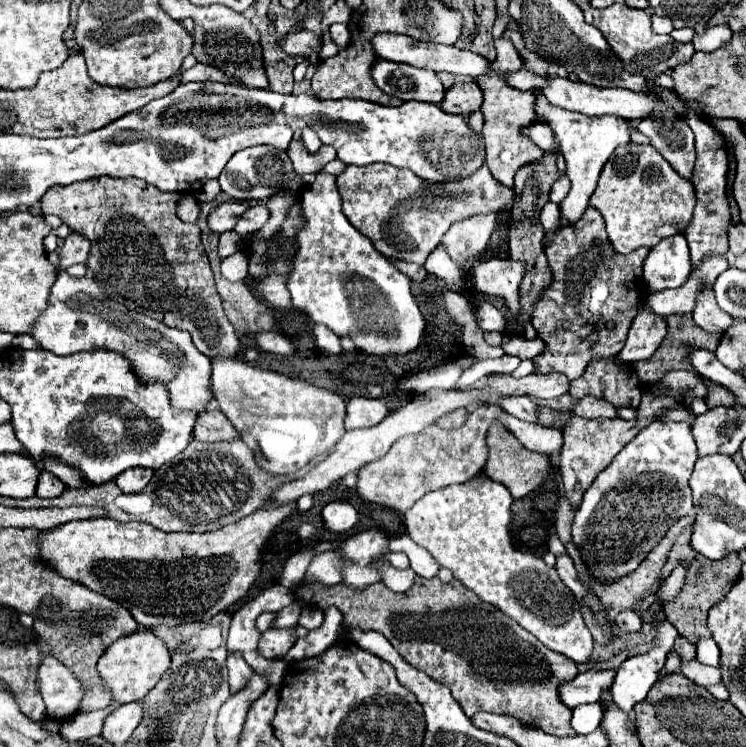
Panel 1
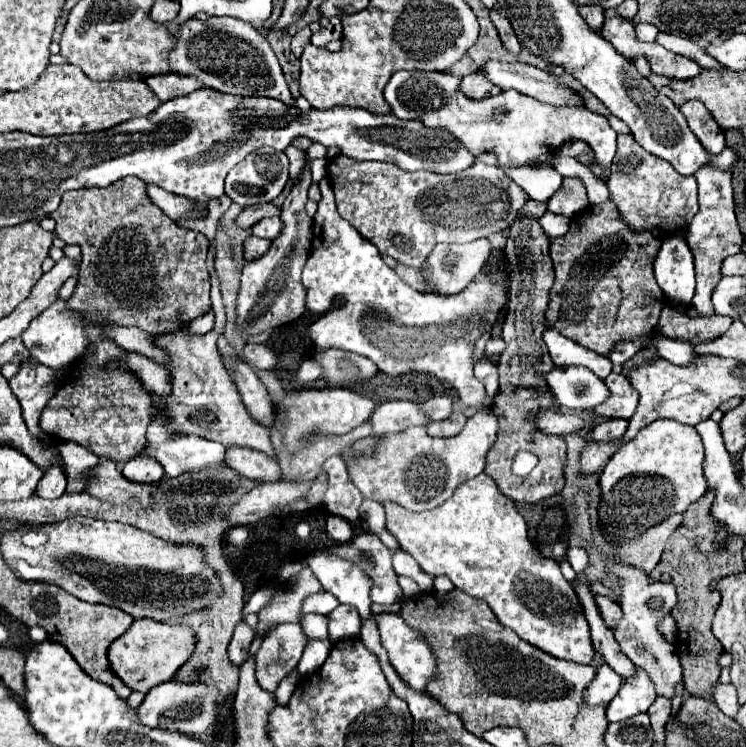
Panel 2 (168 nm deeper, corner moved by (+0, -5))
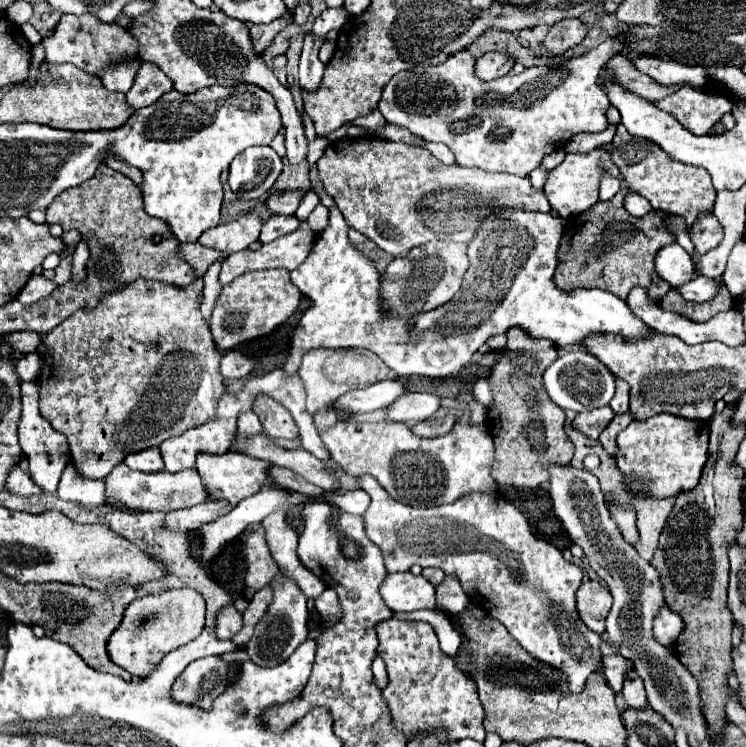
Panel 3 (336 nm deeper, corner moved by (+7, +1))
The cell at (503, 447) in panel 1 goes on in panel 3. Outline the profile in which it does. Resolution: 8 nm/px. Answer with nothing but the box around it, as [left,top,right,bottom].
[487,328,573,488]

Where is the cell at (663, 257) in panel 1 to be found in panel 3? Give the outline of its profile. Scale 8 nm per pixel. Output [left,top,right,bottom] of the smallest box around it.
[655,242,693,288]

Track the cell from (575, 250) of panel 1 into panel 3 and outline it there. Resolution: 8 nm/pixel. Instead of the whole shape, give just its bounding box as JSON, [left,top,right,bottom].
[555,188,675,302]

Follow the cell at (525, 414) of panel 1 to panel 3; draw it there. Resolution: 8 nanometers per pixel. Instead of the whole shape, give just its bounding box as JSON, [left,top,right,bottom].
[571,406,615,440]

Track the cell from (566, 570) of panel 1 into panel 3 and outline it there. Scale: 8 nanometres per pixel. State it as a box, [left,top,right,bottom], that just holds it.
[621,672,647,708]

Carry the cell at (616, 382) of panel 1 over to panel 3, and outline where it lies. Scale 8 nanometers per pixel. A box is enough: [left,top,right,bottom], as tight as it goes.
[609,378,629,414]

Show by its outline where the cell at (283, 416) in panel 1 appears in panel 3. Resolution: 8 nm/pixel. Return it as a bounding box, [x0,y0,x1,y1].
[333,380,405,414]

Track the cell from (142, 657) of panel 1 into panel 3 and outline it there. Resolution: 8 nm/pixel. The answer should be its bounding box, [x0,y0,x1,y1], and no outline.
[107,588,205,678]

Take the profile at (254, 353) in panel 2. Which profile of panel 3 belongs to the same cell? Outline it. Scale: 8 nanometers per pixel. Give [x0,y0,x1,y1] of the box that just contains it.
[221,350,253,380]

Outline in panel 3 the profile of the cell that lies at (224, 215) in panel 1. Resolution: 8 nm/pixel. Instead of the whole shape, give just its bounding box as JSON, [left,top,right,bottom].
[265,190,305,214]

